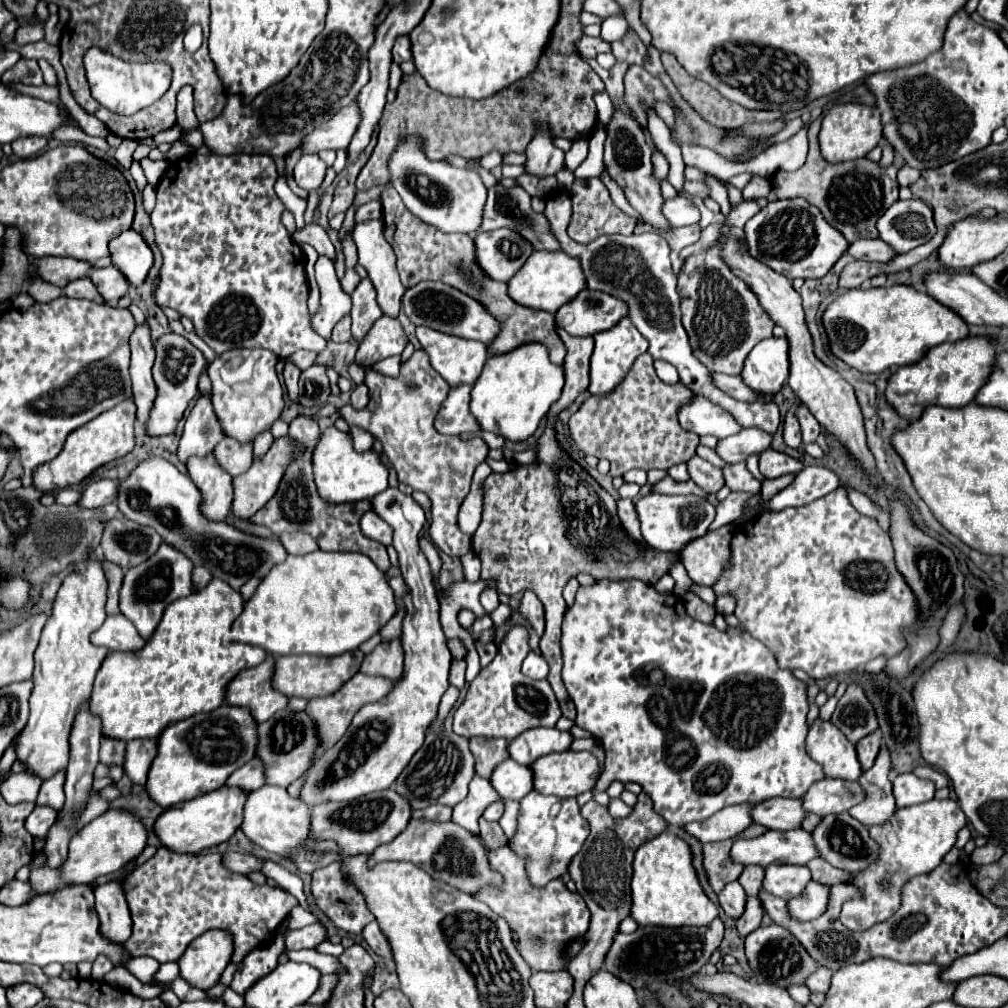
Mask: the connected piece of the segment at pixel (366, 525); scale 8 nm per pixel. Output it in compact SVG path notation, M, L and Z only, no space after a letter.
M368 511L362 517L360 527L362 527L362 533L368 539L374 539L374 541L378 541L382 545L390 545L392 543L392 527L388 527L388 523L384 523L374 511Z

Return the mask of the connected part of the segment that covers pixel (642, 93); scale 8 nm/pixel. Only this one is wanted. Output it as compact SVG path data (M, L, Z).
M630 65L624 77L624 103L632 111L634 119L646 129L648 125L648 109L654 109L656 101L664 101L674 107L674 101L660 79L650 75L640 65Z

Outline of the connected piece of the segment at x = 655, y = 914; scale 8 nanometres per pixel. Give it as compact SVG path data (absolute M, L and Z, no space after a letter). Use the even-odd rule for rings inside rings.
M670 831L644 843L634 855L630 917L640 927L706 927L718 917L718 907L706 897L698 883L688 843Z

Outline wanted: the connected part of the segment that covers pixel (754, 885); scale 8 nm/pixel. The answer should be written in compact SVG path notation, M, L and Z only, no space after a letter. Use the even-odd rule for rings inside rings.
M748 865L742 875L738 877L738 881L742 883L742 887L746 889L746 895L752 897L762 889L762 877L764 877L764 869L758 865Z

